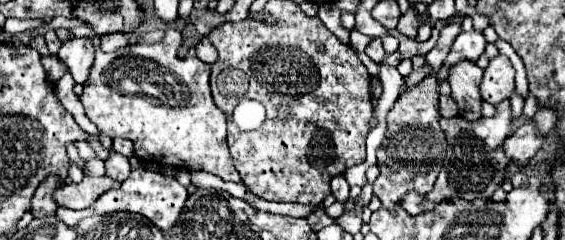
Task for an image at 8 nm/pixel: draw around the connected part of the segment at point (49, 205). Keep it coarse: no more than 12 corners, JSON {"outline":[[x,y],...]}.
{"outline":[[48,175],[32,199],[34,217],[58,209],[54,189],[62,179]]}

